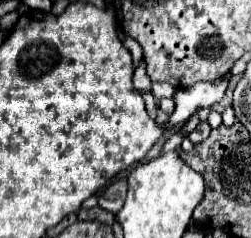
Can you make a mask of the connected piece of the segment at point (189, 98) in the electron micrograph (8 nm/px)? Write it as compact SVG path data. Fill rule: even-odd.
M222 77L212 83L196 83L192 87L178 89L173 97L175 102L174 125L182 125L198 109L212 107L214 103L218 103L224 97L228 81L230 81L228 77Z

